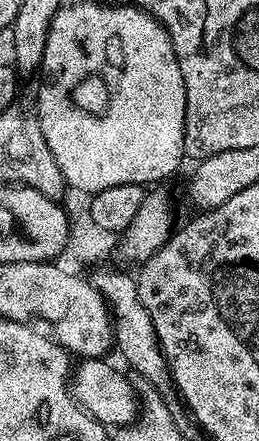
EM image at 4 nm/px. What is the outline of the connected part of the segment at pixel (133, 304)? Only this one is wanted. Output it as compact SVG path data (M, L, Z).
M100 271L91 276L92 286L100 291L107 301L110 314L114 320L114 347L120 355L144 378L143 382L149 387L155 387L156 392L165 397L173 394L172 380L168 374L168 366L160 348L160 339L154 333L154 325L150 321L150 313L142 305L138 297L135 278L124 271Z

